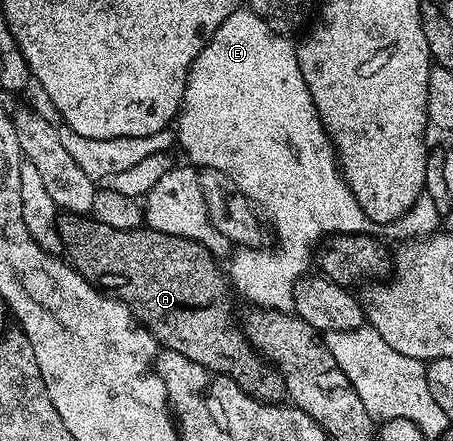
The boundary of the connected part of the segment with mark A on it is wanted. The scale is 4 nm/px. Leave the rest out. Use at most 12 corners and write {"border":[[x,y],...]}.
{"border":[[59,215],[65,259],[165,351],[265,404],[286,380],[200,242]]}

